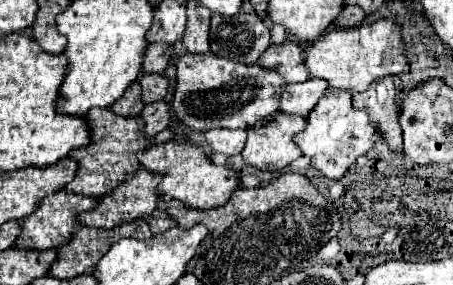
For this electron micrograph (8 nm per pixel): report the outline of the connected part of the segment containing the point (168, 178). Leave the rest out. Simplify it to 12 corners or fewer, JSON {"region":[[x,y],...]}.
{"region":[[168,140],[138,152],[160,176],[158,196],[188,208],[226,204],[238,188],[228,166]]}

